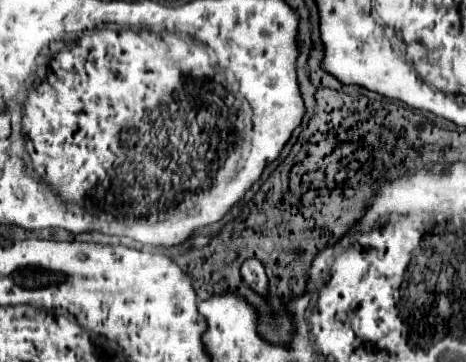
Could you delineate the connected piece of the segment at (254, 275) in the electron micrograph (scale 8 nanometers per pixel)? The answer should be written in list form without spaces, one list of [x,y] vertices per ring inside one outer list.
[[[250,257],[242,263],[242,277],[244,281],[254,289],[258,291],[260,295],[266,295],[266,287],[268,287],[268,279],[266,279],[266,273],[264,273],[264,267],[258,259]]]

